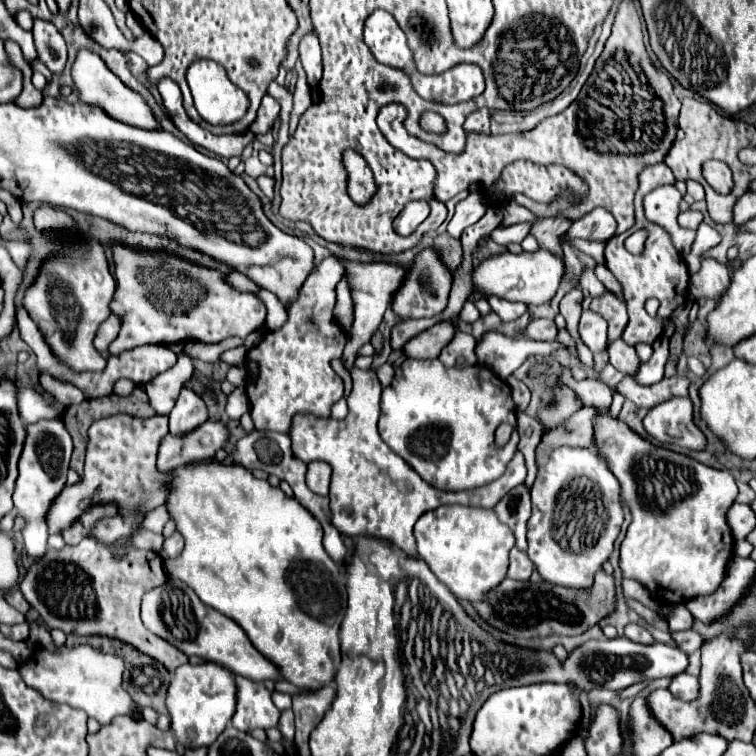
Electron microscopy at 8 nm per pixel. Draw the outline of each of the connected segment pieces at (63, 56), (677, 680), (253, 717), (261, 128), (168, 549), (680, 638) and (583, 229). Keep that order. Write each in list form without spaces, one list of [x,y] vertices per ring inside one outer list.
[[[34,20],[34,42],[40,54],[40,62],[44,62],[50,72],[54,74],[62,74],[66,60],[68,60],[68,52],[66,52],[66,42],[62,38],[62,34],[56,30],[56,26],[48,20]]]
[[[678,674],[678,676],[674,676],[674,680],[670,684],[670,692],[680,700],[696,700],[698,690],[700,690],[698,678],[690,676],[690,674]]]
[[[236,676],[236,684],[238,684],[238,704],[232,724],[242,732],[254,728],[268,730],[276,726],[280,710],[274,706],[272,694],[264,688],[264,684],[248,680],[244,676]]]
[[[266,94],[266,96],[262,98],[262,104],[260,104],[260,108],[258,108],[258,116],[256,116],[254,124],[250,126],[250,132],[256,134],[256,136],[258,136],[258,134],[266,134],[266,132],[274,126],[276,118],[278,118],[278,112],[280,112],[278,100],[274,100],[270,94]]]
[[[174,532],[170,538],[164,540],[164,548],[162,548],[162,554],[164,556],[178,558],[182,554],[182,550],[184,550],[184,538],[182,538],[182,534]]]
[[[693,628],[685,631],[672,632],[671,636],[676,640],[678,647],[686,654],[697,651],[704,642],[702,634]]]
[[[594,208],[580,220],[572,222],[572,226],[566,232],[570,238],[582,238],[582,240],[598,240],[608,242],[616,236],[616,220],[606,208]]]

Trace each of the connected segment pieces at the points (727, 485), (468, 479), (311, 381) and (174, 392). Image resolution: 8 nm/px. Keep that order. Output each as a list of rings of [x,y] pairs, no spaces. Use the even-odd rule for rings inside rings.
[[[568,370],[560,372],[560,376],[568,386],[574,386],[574,390],[578,390],[578,396],[582,398],[584,406],[594,406],[600,410],[600,416],[594,420],[594,446],[602,450],[602,458],[608,462],[612,474],[618,478],[622,486],[622,498],[632,510],[632,522],[620,548],[620,568],[624,572],[624,578],[634,578],[644,584],[650,596],[660,604],[676,604],[686,602],[694,596],[712,594],[724,580],[726,564],[730,562],[734,550],[734,538],[730,526],[726,524],[726,512],[738,494],[732,474],[728,470],[714,470],[710,466],[704,466],[684,454],[676,454],[666,448],[656,448],[650,442],[642,440],[636,432],[632,432],[622,420],[614,420],[610,416],[612,390],[600,378],[586,378],[584,382],[574,382]],[[642,458],[648,458],[648,470],[658,470],[656,482],[650,482],[650,478],[648,482],[640,480],[638,464]]]
[[[408,358],[396,368],[396,376],[390,386],[382,390],[380,400],[380,438],[402,458],[406,460],[430,486],[438,490],[472,490],[500,478],[516,452],[518,432],[514,430],[510,440],[504,446],[496,446],[494,432],[496,428],[508,422],[516,428],[516,408],[510,396],[510,386],[494,376],[486,366],[470,368],[446,368],[438,360],[416,360]]]
[[[328,256],[310,272],[302,284],[298,298],[286,306],[288,320],[282,328],[266,334],[246,356],[246,394],[250,400],[250,414],[258,430],[274,430],[286,434],[296,412],[310,412],[316,416],[330,416],[332,404],[342,398],[342,380],[332,370],[330,362],[342,358],[346,344],[344,330],[334,320],[336,284],[342,278],[342,266],[336,256]]]
[[[180,354],[178,362],[170,370],[158,374],[158,378],[152,378],[148,384],[144,384],[144,390],[156,414],[170,414],[182,386],[192,376],[192,372],[194,368],[192,368],[190,358]]]

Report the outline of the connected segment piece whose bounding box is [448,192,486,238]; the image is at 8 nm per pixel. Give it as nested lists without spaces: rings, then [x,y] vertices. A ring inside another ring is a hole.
[[[470,194],[466,200],[456,204],[456,212],[452,216],[452,220],[448,222],[448,234],[452,238],[460,238],[464,228],[468,228],[470,224],[478,222],[478,218],[482,218],[484,214],[484,202],[480,198],[480,194]]]

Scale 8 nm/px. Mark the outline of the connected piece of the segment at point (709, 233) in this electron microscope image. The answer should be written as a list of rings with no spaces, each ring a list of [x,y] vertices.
[[[702,222],[702,226],[698,226],[698,230],[696,230],[696,240],[694,240],[694,244],[692,244],[692,250],[690,250],[690,254],[686,256],[690,274],[694,274],[694,272],[700,270],[700,262],[702,262],[704,254],[706,254],[710,248],[718,246],[720,240],[722,240],[722,238],[720,238],[720,234],[716,232],[716,228],[708,226],[706,222]]]

